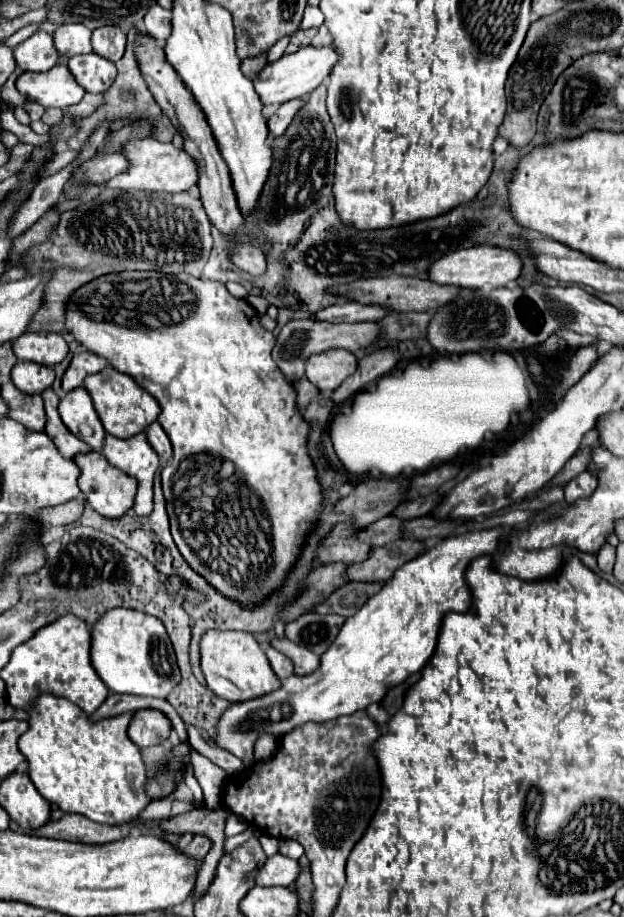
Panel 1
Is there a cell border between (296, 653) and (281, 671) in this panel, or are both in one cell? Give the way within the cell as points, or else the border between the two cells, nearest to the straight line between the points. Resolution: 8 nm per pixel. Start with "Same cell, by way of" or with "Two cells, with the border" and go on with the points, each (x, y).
Two cells, with the border (266, 645), (271, 646), (273, 649), (276, 649), (277, 651), (283, 653), (283, 655), (286, 655), (292, 661), (294, 672)

